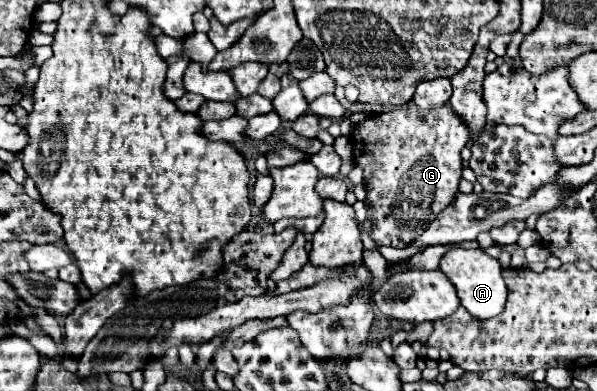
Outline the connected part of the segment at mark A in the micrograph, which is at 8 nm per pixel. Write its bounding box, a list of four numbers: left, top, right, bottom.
[438,248,506,320]

